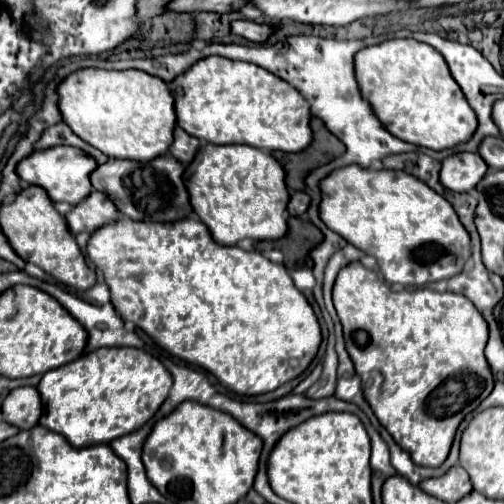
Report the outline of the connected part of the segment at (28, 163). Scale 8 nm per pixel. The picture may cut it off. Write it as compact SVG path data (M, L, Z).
M62 145L62 147L52 147L52 149L46 149L46 151L34 151L30 157L26 157L18 163L16 173L18 173L20 179L28 181L30 185L44 187L52 201L66 201L70 205L78 205L92 191L90 173L96 167L98 167L98 163L94 161L94 157L90 157L82 149Z

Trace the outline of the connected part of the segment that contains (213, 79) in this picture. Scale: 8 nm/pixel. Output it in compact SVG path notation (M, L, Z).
M204 57L172 81L178 125L204 143L246 143L256 149L298 153L312 143L310 105L278 75L246 61Z

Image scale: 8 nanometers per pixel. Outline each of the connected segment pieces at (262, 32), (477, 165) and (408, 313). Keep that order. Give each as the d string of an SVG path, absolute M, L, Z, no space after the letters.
M232 21L232 31L254 43L264 43L276 29L278 29L278 25L270 27L270 25L260 25L254 21Z
M454 153L442 161L440 181L450 191L466 193L478 185L486 169L488 165L478 153Z
M368 253L365 256L344 267L334 283L334 307L344 327L346 349L362 377L364 397L378 421L416 465L440 467L466 413L472 413L494 389L492 369L484 357L488 323L468 297L450 291L432 291L428 287L408 291L408 285L392 285L384 279L378 259Z

